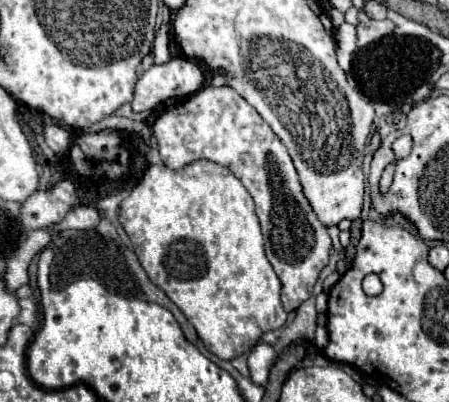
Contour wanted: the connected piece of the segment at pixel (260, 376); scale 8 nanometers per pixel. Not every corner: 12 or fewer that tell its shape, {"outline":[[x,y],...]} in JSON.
{"outline":[[258,344],[248,356],[250,380],[264,386],[278,360],[268,344]]}

